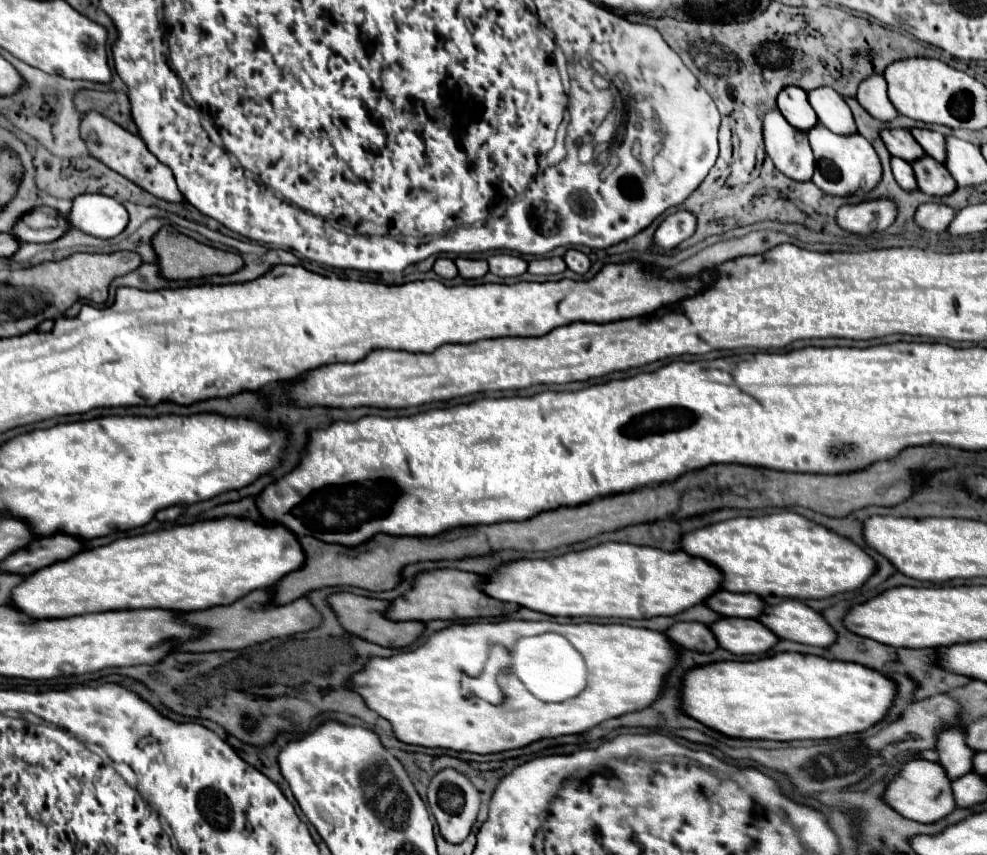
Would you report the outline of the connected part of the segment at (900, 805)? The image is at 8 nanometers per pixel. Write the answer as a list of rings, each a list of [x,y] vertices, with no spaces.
[[[911,760],[903,766],[903,770],[897,774],[897,778],[889,784],[885,792],[887,804],[891,808],[899,810],[905,818],[911,818],[921,824],[933,824],[945,816],[949,816],[955,810],[955,800],[951,792],[951,780],[945,778],[943,768],[935,762],[927,760]]]

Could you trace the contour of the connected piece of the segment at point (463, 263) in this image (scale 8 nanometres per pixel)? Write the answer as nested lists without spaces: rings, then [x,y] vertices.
[[[455,258],[457,270],[463,278],[481,278],[487,274],[487,260],[475,260],[475,258]]]

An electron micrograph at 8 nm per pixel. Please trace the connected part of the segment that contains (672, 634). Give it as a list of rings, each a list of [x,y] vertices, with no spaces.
[[[677,622],[667,630],[667,636],[679,642],[679,646],[695,652],[713,652],[719,648],[713,630],[701,622]]]

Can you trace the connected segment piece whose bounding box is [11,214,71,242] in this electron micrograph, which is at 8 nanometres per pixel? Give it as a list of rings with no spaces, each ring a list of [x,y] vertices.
[[[59,214],[59,226],[47,226],[47,228],[31,228],[23,222],[23,216],[15,220],[11,234],[19,242],[53,242],[59,236],[63,236],[71,226],[67,226],[67,220],[63,214]]]

